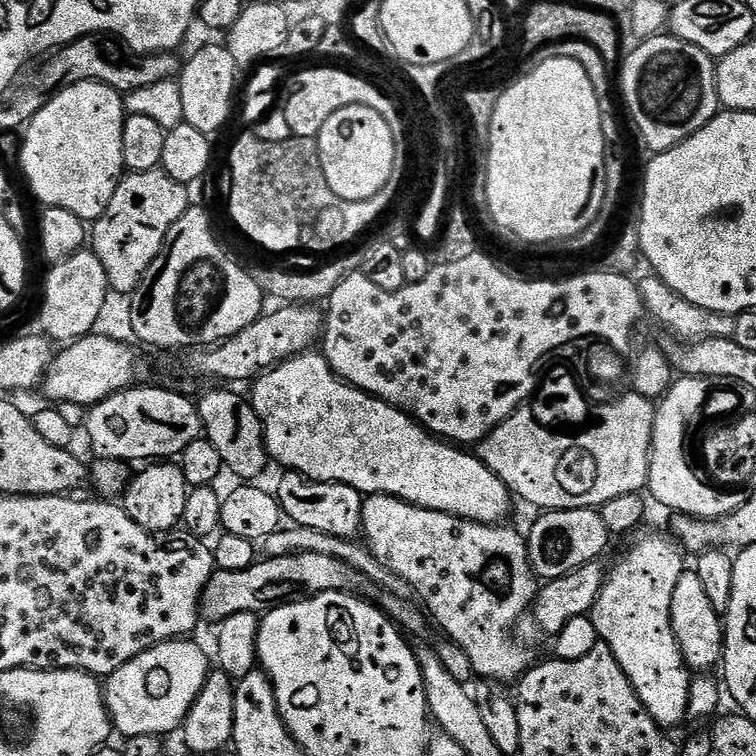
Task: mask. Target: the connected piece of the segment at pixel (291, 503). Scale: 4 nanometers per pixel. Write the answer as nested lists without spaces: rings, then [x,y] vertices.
[[[288,470],[283,473],[280,485],[274,488],[274,495],[280,502],[280,511],[288,516],[293,525],[320,530],[324,535],[339,536],[355,541],[362,532],[362,510],[365,497],[354,486],[327,484],[321,480],[311,480],[302,474]]]

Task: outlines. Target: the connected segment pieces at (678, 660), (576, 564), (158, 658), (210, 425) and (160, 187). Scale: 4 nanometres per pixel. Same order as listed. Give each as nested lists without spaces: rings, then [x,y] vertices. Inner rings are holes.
[[[652,532],[649,536],[642,537],[613,568],[610,568],[598,602],[590,613],[599,639],[606,646],[610,646],[614,658],[618,658],[618,666],[622,666],[626,678],[630,678],[636,696],[665,730],[672,730],[675,724],[685,722],[688,715],[688,697],[694,692],[691,682],[688,681],[690,669],[680,653],[670,618],[674,586],[678,586],[678,578],[682,578],[686,571],[684,556],[686,557],[685,549],[680,541],[671,535],[659,536],[658,533]]]
[[[562,508],[559,510],[548,510],[536,520],[532,529],[527,529],[526,539],[528,541],[528,561],[532,564],[532,571],[536,573],[541,581],[557,580],[574,570],[578,570],[587,564],[597,563],[600,555],[608,548],[610,537],[606,530],[606,522],[602,522],[599,511],[594,508]]]
[[[192,638],[164,640],[107,677],[104,700],[108,703],[108,715],[112,717],[112,727],[117,733],[121,732],[124,738],[164,738],[167,732],[175,728],[177,731],[183,725],[210,675],[208,656],[194,641]]]
[[[216,386],[213,392],[208,392],[198,400],[203,435],[222,454],[225,469],[233,472],[240,482],[256,482],[260,475],[270,465],[268,448],[264,445],[264,427],[258,418],[256,409],[247,399],[244,400],[224,386]],[[225,388],[225,389],[224,389]],[[232,391],[232,392],[227,392]]]
[[[163,170],[128,172],[114,190],[110,206],[90,228],[90,251],[106,270],[108,287],[113,293],[135,292],[146,270],[158,258],[166,234],[190,206],[189,189],[170,178]]]

